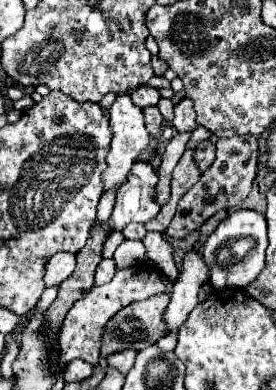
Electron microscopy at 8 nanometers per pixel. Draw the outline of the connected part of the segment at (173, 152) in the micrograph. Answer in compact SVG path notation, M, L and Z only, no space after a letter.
M175 133L175 137L167 143L163 155L161 155L161 167L157 169L159 171L159 183L157 183L157 199L159 203L163 205L165 199L169 199L169 181L171 181L171 173L175 169L175 165L179 163L181 155L185 153L185 145L189 141L191 133L189 135L179 135Z

